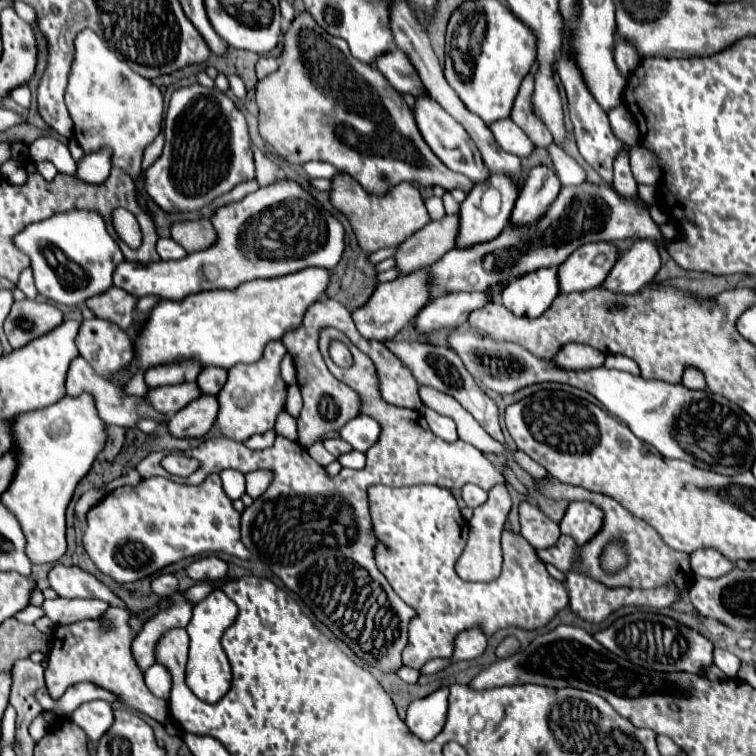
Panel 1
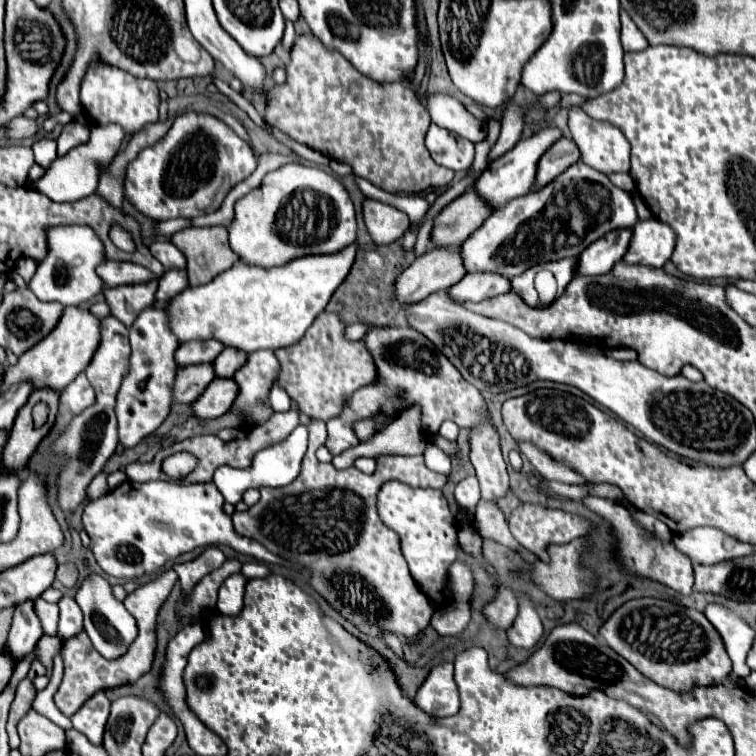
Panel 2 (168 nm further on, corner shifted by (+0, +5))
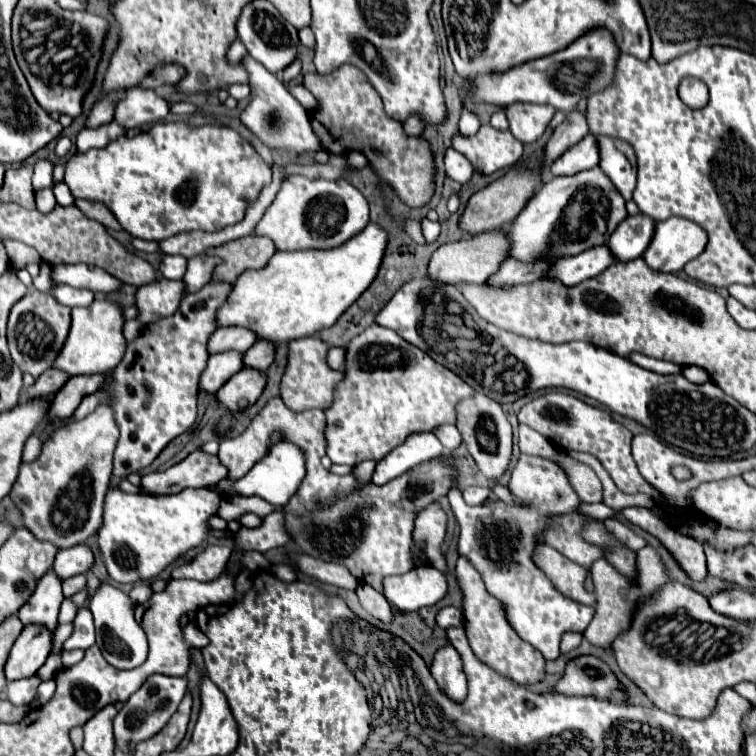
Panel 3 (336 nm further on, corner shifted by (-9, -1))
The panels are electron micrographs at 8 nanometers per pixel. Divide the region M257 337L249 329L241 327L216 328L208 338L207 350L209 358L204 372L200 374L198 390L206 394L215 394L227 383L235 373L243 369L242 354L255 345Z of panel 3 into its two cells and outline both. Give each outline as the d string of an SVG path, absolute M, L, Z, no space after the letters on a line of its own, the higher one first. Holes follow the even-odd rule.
M241 327L216 328L208 338L207 350L209 355L232 351L245 353L255 345L257 337L249 329Z
M232 351L209 355L206 368L200 374L198 390L215 394L235 373L243 369L242 354Z

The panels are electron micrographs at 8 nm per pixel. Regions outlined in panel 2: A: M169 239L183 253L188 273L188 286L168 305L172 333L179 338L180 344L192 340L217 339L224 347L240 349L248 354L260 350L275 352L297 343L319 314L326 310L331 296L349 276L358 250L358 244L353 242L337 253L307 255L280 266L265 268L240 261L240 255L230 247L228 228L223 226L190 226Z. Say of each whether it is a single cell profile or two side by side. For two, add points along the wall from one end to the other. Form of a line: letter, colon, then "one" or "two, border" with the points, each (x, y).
A: two, border (239, 261), (219, 272), (209, 282), (197, 286), (187, 286)

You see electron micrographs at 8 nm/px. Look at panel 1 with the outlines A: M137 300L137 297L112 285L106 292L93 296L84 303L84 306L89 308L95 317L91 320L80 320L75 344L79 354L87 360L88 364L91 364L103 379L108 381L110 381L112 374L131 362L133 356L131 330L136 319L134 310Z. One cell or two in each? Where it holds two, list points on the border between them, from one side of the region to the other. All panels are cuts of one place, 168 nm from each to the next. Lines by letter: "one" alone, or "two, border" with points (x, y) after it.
A: two, border (95, 317), (112, 321), (130, 332)

